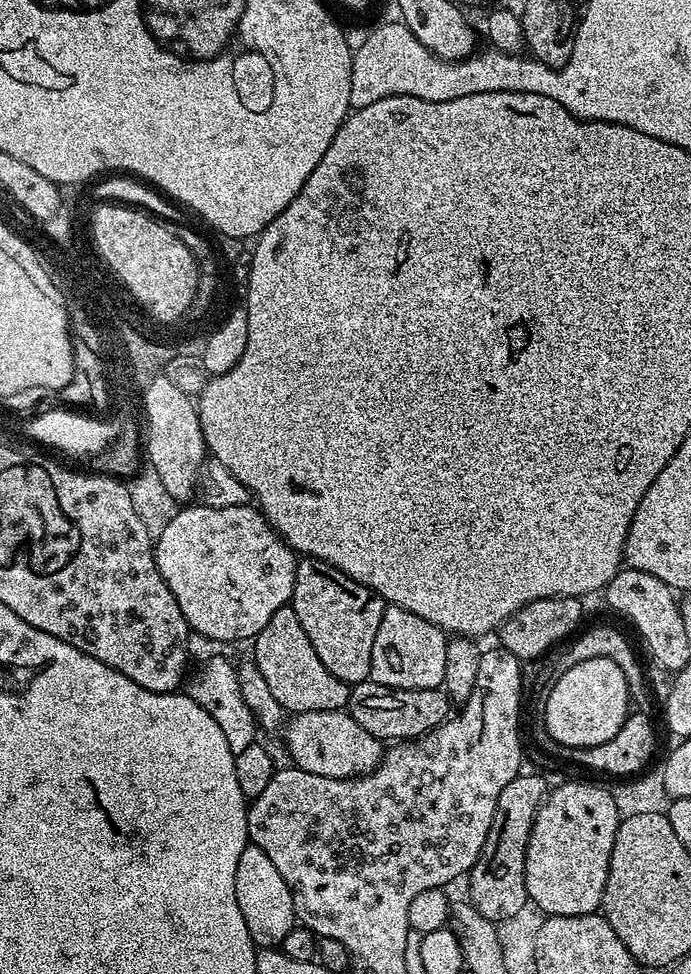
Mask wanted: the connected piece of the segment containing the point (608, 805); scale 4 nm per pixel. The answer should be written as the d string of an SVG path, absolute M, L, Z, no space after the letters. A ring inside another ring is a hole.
M568 780L565 784L560 784L551 789L545 796L543 804L541 804L536 821L532 827L530 834L530 842L526 846L526 890L528 891L528 899L533 905L544 911L548 916L591 916L603 905L604 887L606 886L606 878L608 877L608 867L610 866L610 854L614 846L614 838L616 831L620 825L622 817L618 809L615 808L614 798L611 791L607 787L605 789L600 784L587 784L584 780Z

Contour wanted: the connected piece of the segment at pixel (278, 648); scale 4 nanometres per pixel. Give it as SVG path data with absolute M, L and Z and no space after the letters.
M291 606L275 610L274 614L254 639L256 653L254 659L258 670L262 670L262 678L266 678L266 686L270 686L270 694L278 698L285 713L313 712L314 710L347 709L349 685L344 684L326 666L322 666L322 658L310 646L310 638L306 638L306 630L302 630L302 622L298 622L298 614L294 614Z

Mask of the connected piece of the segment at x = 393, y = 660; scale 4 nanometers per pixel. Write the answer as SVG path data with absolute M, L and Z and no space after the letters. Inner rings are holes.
M385 607L382 622L378 622L378 635L374 637L374 650L370 658L370 680L392 688L439 689L446 674L446 646L449 637L441 628L402 610Z

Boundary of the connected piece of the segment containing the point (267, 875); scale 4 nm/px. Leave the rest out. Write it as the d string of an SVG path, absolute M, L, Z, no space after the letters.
M251 842L238 858L234 894L238 894L238 910L242 910L242 918L246 918L246 930L250 930L250 938L257 946L279 946L286 934L297 927L294 898L290 894L290 886L286 886L286 878L278 874L270 857Z

